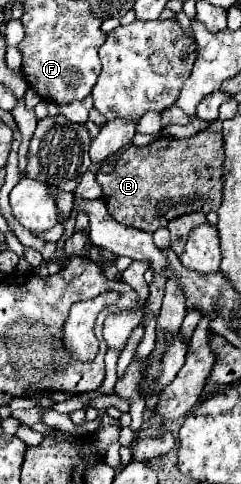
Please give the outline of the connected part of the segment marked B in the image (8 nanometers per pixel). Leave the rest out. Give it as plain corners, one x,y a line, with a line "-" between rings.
220,121
208,129
184,137
158,137
146,147
128,145
120,155
112,173
98,173
102,199
108,213
122,225
154,233
166,221
190,211
216,211
222,197
222,125

